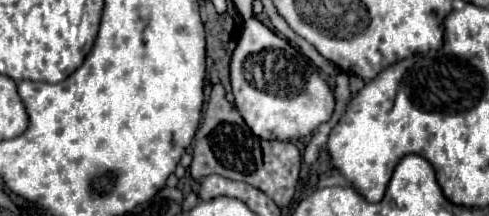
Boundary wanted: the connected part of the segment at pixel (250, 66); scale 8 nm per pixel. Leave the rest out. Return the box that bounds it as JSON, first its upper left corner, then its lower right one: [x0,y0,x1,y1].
[230,18,334,140]

